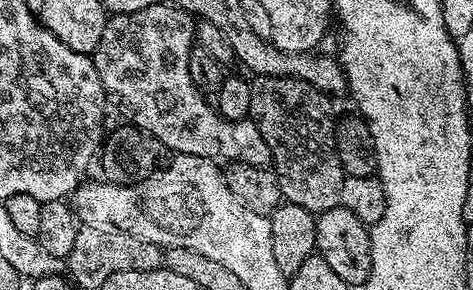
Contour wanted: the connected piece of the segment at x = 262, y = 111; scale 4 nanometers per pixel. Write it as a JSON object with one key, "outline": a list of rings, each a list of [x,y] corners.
{"outline":[[[257,77],[250,81],[250,111],[248,117],[262,131],[266,147],[270,147],[272,164],[270,166],[278,179],[281,198],[287,204],[306,207],[306,211],[322,214],[340,204],[342,183],[345,171],[336,154],[336,123],[332,117],[332,105],[329,94],[320,93],[313,85],[293,77]]]}

